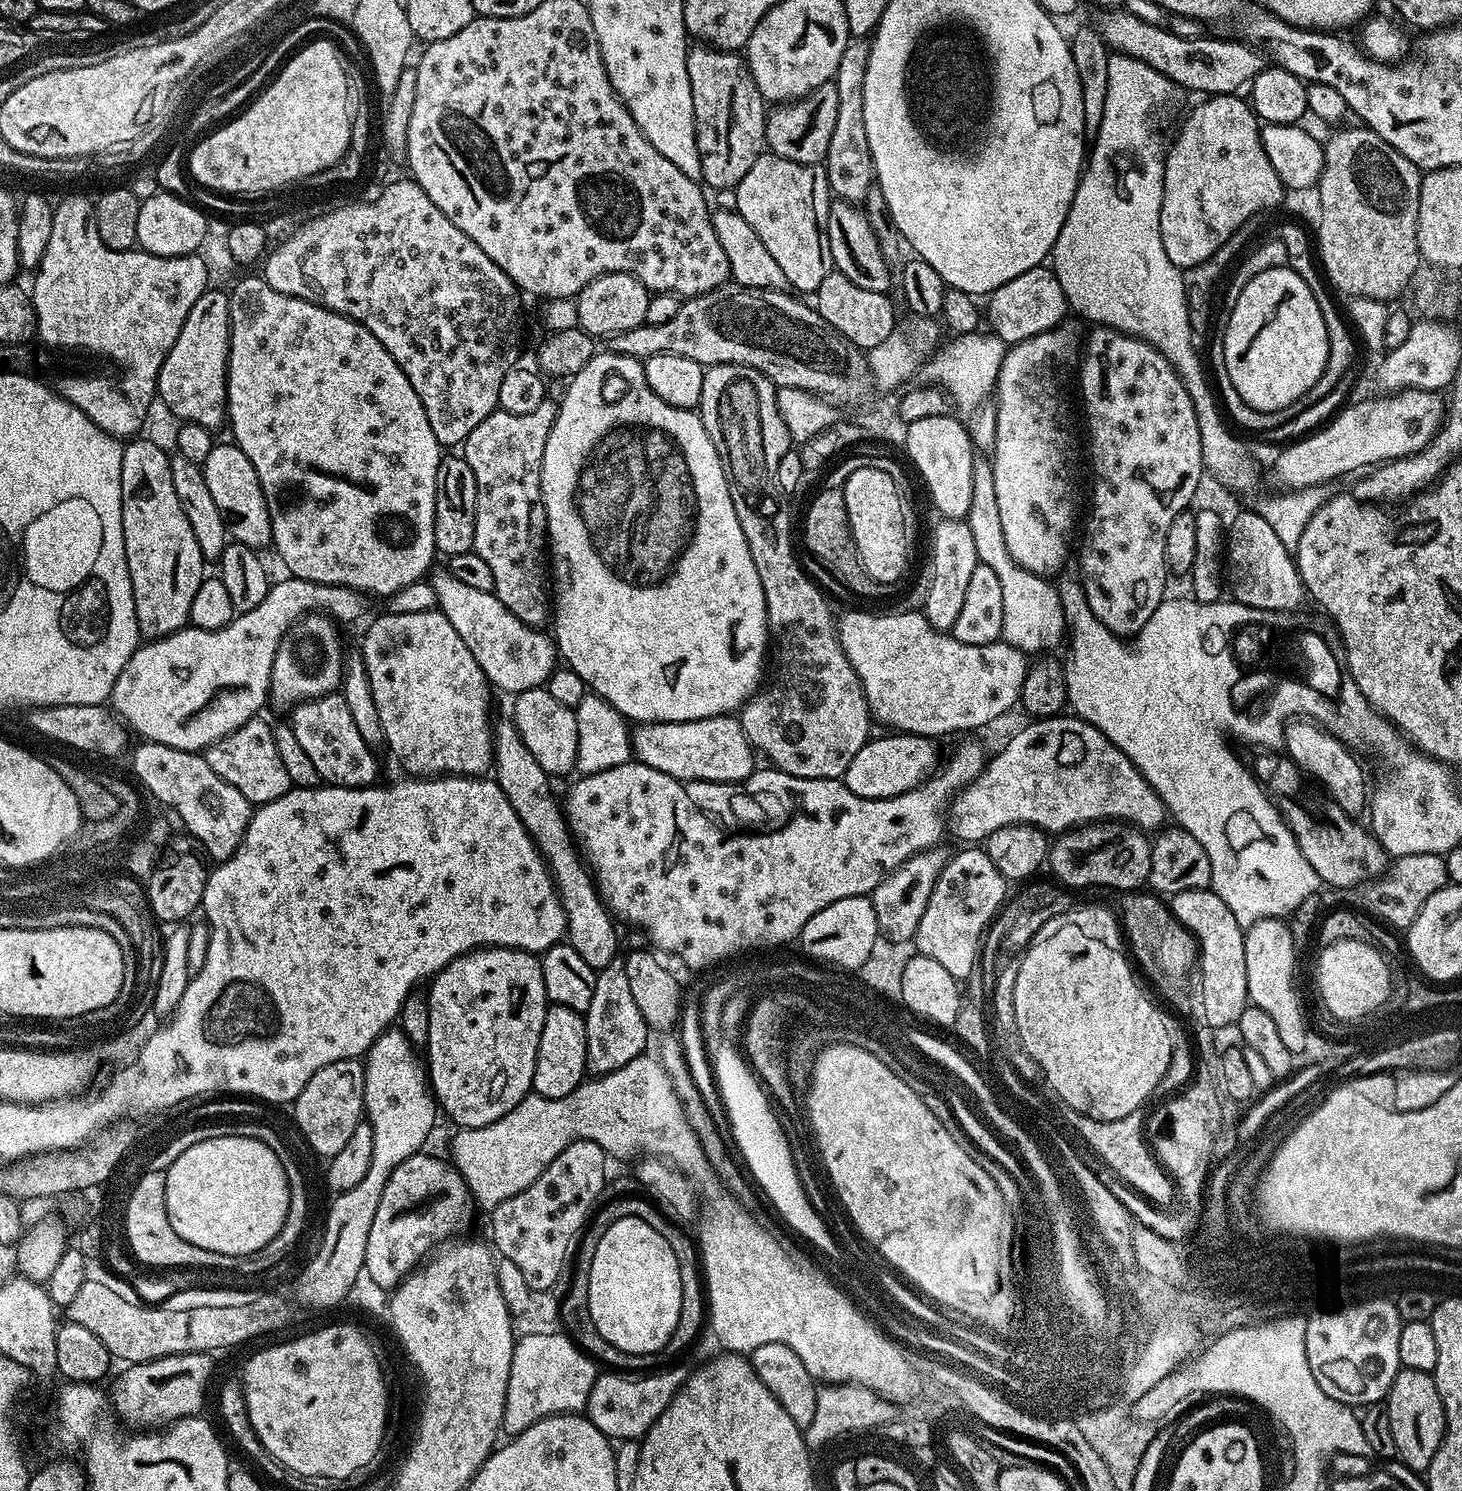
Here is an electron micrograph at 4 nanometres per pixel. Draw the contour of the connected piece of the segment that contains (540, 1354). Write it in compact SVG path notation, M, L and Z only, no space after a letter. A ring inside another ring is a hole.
M556 1333L517 1339L510 1362L503 1431L519 1434L547 1416L576 1414L587 1409L588 1395L598 1375L595 1367L597 1365L567 1335Z

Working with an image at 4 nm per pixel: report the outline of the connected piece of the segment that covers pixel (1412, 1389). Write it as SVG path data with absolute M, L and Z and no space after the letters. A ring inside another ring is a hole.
M1401 1368L1396 1373L1392 1389L1389 1390L1386 1397L1386 1407L1390 1418L1390 1430L1394 1434L1394 1446L1398 1460L1401 1460L1408 1468L1427 1470L1444 1437L1444 1403L1438 1394L1435 1375L1422 1370Z

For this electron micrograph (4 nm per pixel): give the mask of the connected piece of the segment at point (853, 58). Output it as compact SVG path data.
M854 40L843 51L834 77L834 83L838 90L838 117L824 159L829 191L837 199L851 204L860 204L865 201L868 190L874 184L875 177L865 124L864 84L866 66L869 65L869 50L870 46L867 41Z

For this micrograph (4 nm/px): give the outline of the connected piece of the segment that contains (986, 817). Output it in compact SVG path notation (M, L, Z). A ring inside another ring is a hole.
M1072 714L1036 718L1016 732L1008 745L987 761L980 777L956 793L946 816L946 824L964 842L983 842L994 830L1011 824L1034 824L1045 834L1063 834L1077 826L1093 822L1127 822L1141 830L1159 829L1166 820L1164 803L1146 782L1146 778L1110 743L1093 724Z

